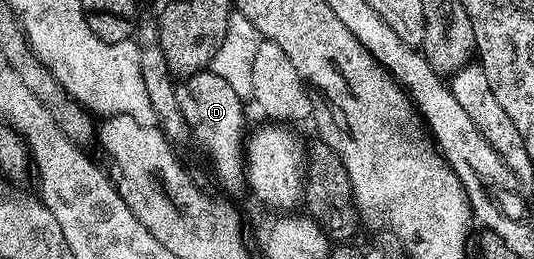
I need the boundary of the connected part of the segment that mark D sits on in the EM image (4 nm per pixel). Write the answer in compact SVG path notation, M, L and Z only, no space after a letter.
M212 69L197 71L194 75L184 76L176 84L179 109L190 127L192 142L198 143L209 154L209 163L221 183L237 191L246 186L245 178L245 107L241 104L238 88L233 87Z

